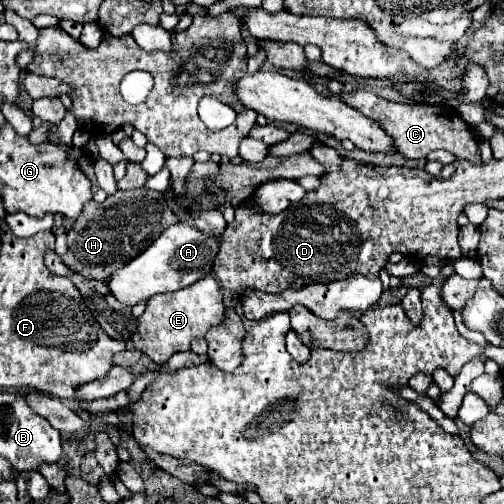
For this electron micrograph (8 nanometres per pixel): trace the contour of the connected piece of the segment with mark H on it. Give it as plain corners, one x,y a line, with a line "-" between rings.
150,189
116,191
114,195
108,195
104,203
86,203
82,217
78,217
74,227
68,231
68,253
62,261
88,279
106,281
114,271
142,253
158,233
174,223
178,223
178,217
162,193

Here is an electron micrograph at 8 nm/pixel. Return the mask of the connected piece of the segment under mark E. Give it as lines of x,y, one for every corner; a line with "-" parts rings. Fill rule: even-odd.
210,273
206,279
196,281
186,289
150,297
146,311
140,317
138,331
132,335
134,347
146,353
154,363
166,363
174,353
188,351
194,339
204,337
206,331
210,327
220,325
222,319
224,319
222,291
214,273

